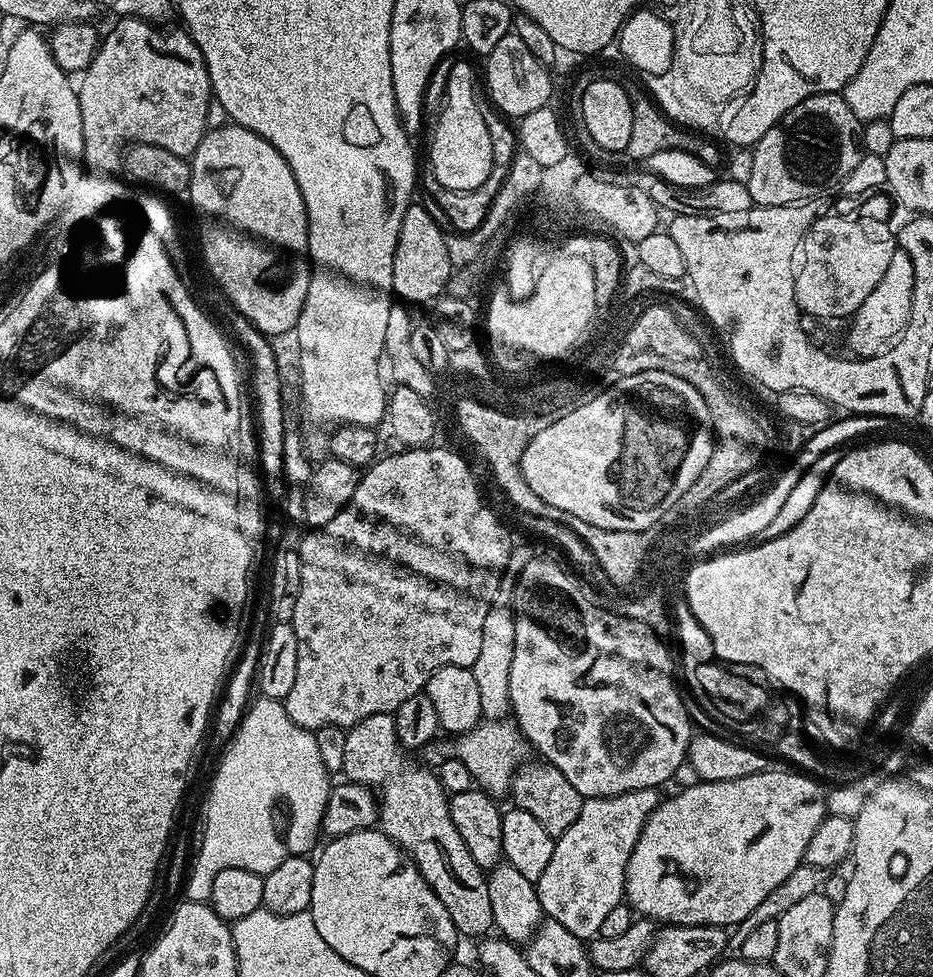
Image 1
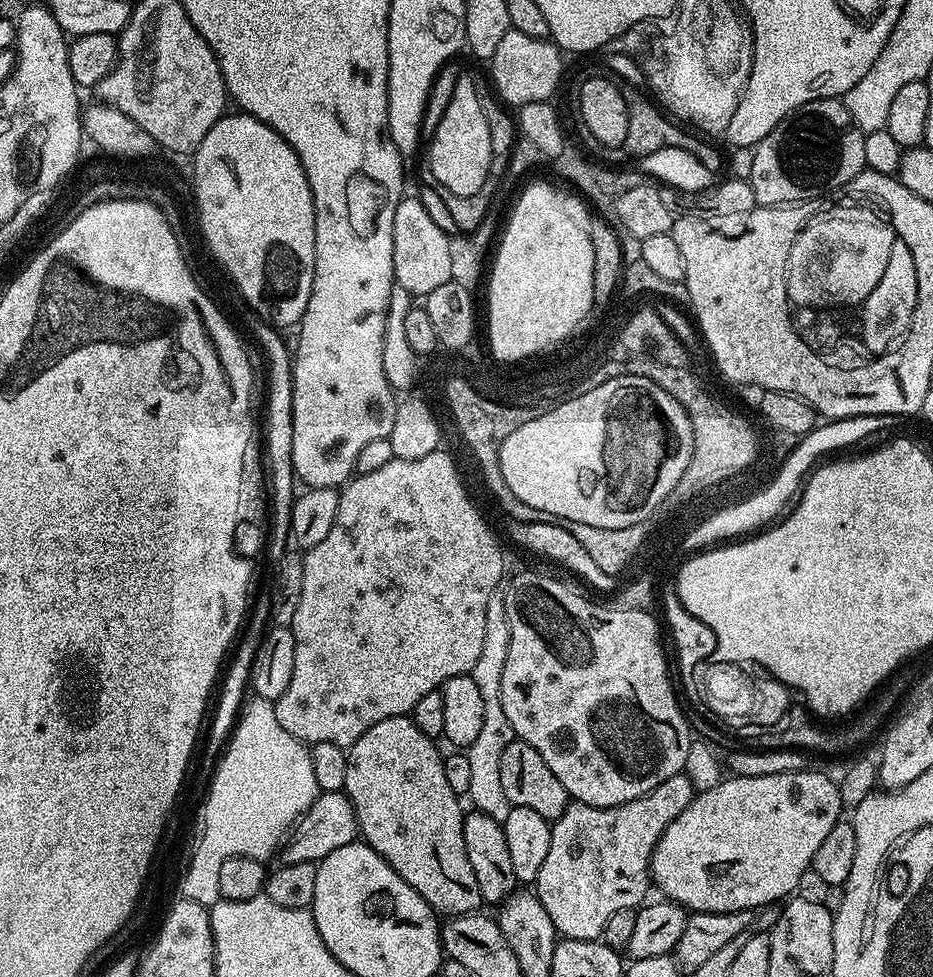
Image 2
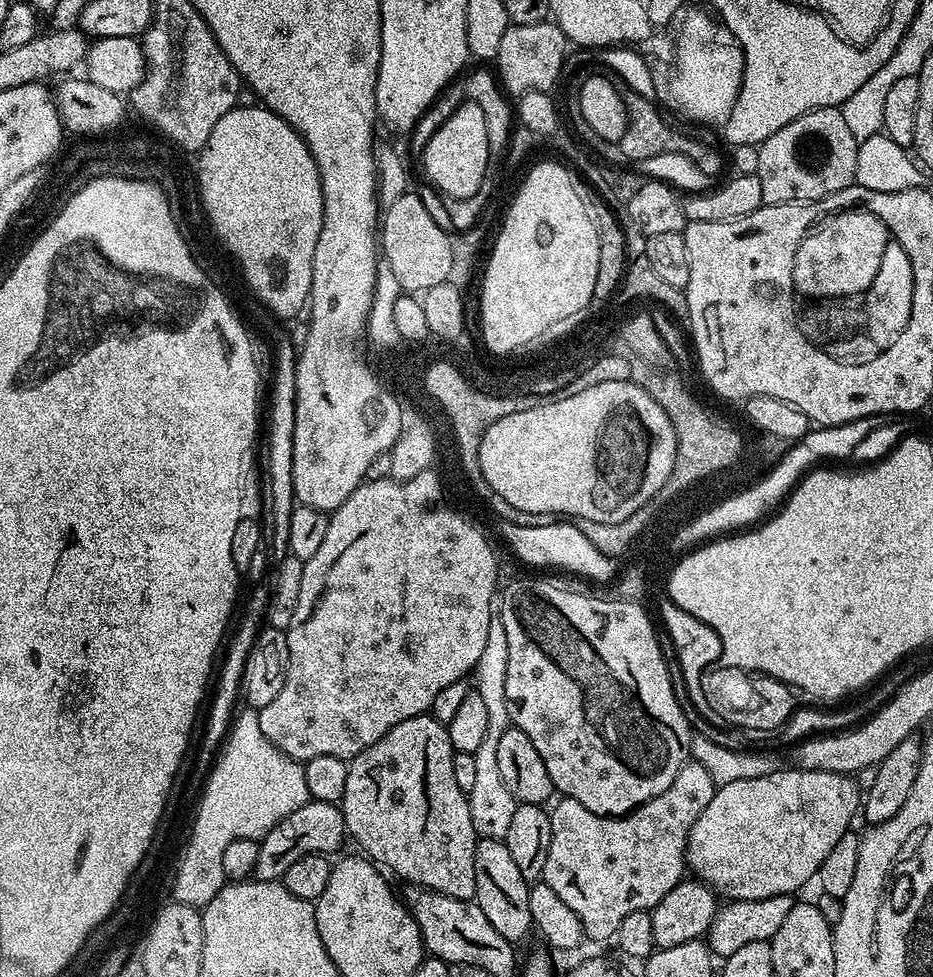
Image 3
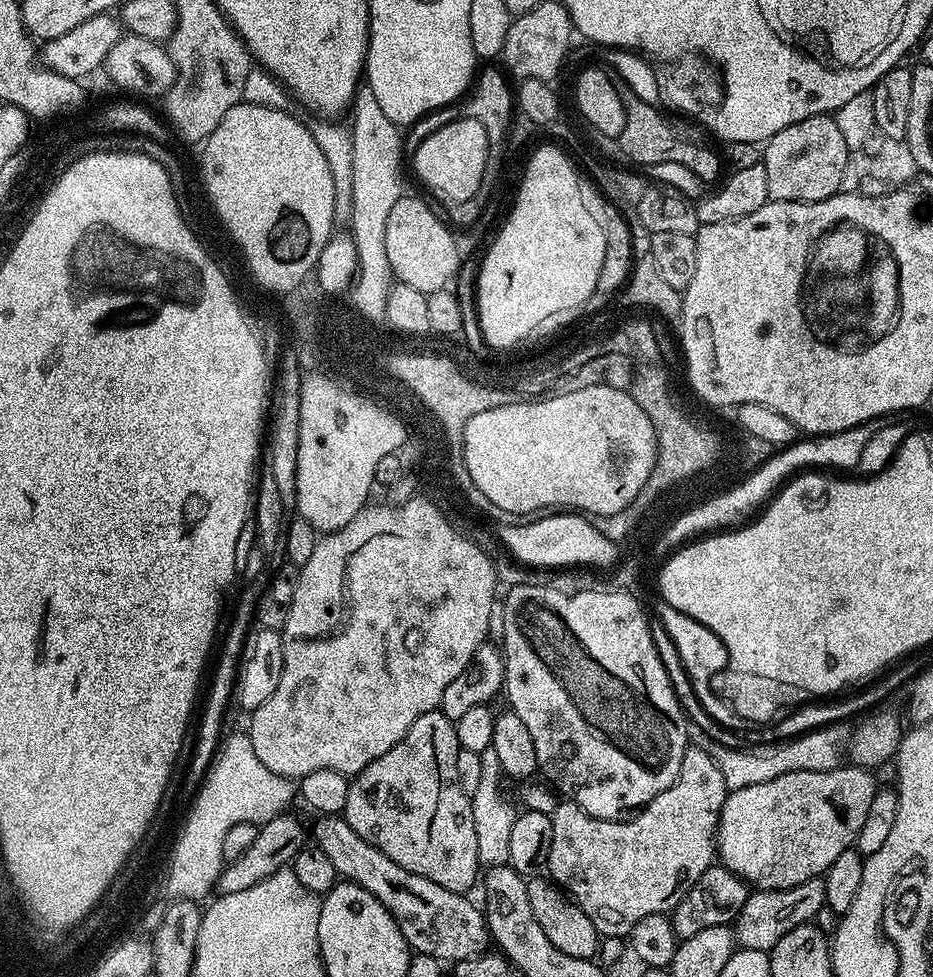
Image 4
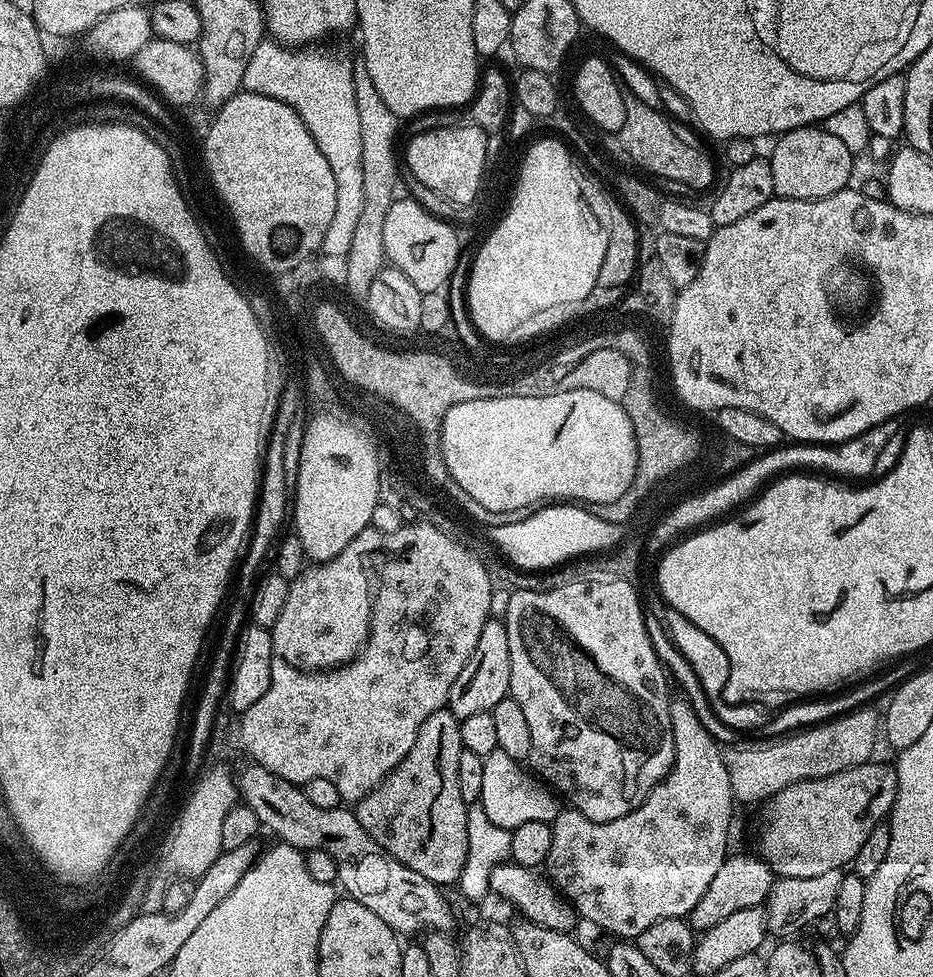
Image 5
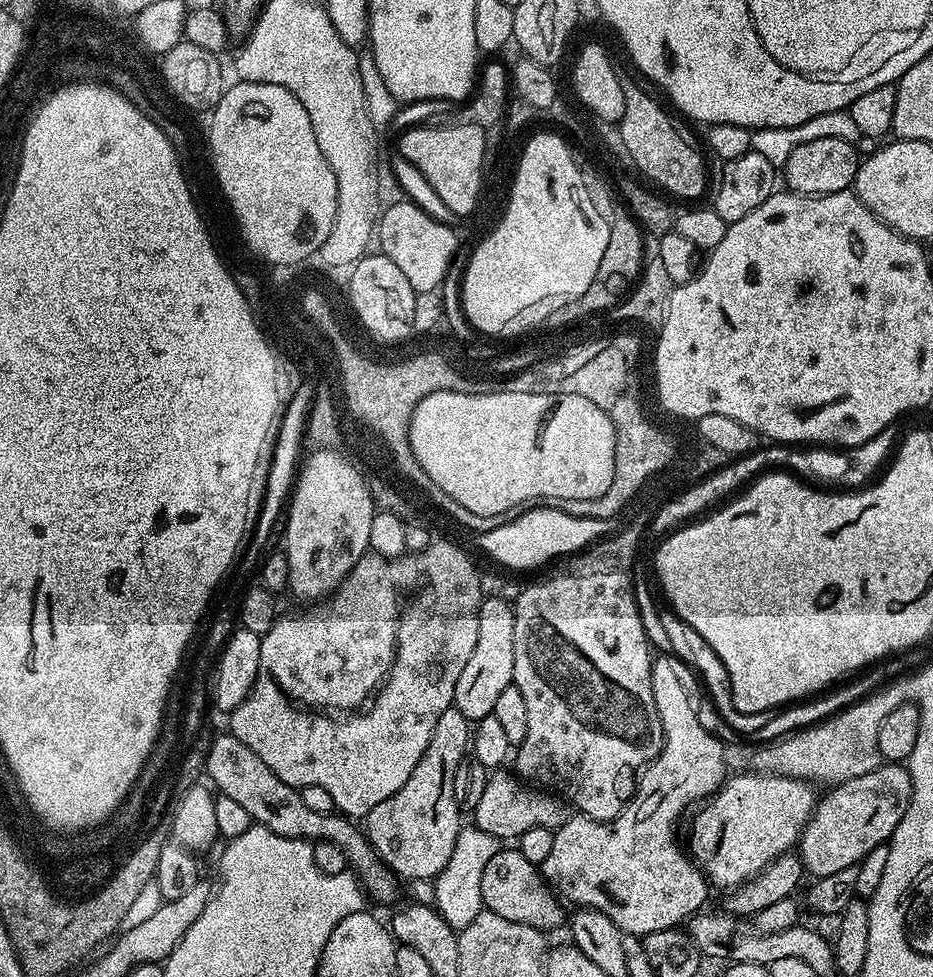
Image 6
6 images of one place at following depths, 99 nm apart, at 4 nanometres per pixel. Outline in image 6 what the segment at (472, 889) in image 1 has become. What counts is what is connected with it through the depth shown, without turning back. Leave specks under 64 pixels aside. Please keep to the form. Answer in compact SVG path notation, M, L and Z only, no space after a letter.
M450 707L438 718L438 726L434 726L434 734L430 734L430 746L426 746L426 754L414 766L414 774L406 778L406 786L398 790L386 802L378 802L374 810L366 817L366 835L369 844L385 865L397 877L405 876L408 880L435 881L436 875L450 862L450 854L454 854L454 846L458 842L458 834L462 827L462 810L458 802L454 802L454 773L458 771L458 762L466 759L470 748L470 722L456 708Z

